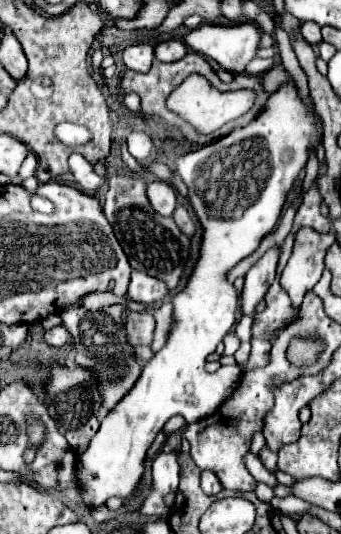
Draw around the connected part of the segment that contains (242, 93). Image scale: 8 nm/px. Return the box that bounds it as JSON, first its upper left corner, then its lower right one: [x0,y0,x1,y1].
[167,76,255,134]

